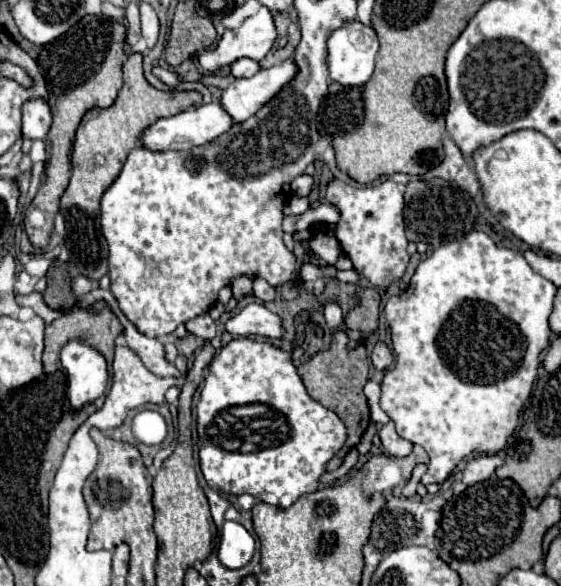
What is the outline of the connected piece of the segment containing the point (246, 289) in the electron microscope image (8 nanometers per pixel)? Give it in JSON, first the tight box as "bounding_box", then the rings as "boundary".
{"bounding_box":[231,276,253,298],"boundary":[[[239,276],[231,282],[231,288],[233,288],[233,296],[235,298],[241,298],[245,294],[251,294],[251,288],[253,288],[253,280],[249,276]]]}

